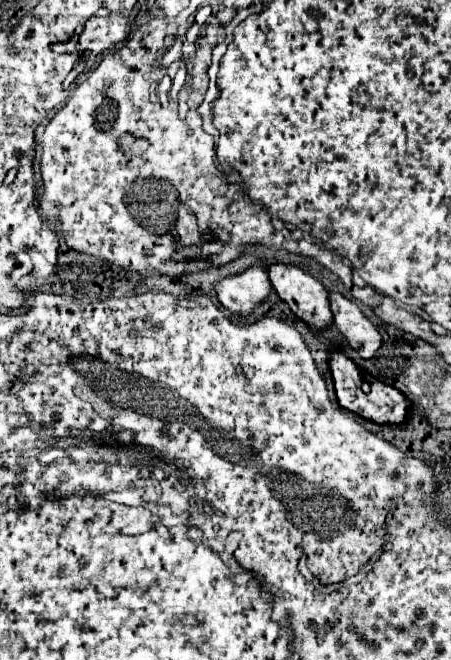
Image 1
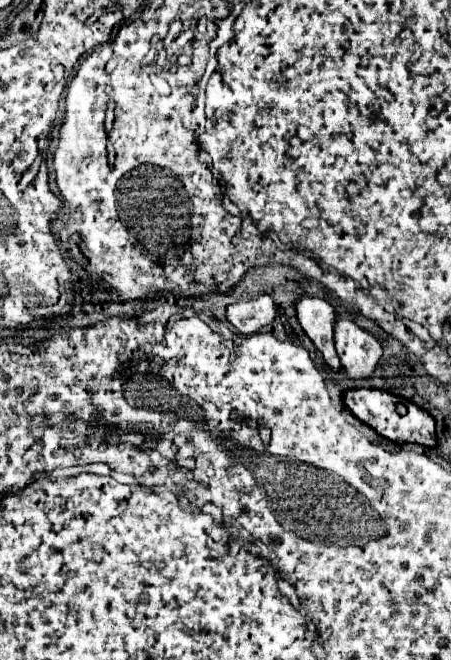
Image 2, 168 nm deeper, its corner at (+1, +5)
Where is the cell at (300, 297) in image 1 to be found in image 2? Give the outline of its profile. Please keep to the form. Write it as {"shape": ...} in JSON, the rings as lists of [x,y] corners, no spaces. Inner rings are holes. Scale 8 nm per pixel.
{"shape":[[[301,295],[295,301],[295,309],[297,309],[297,319],[299,319],[303,331],[307,333],[307,337],[323,353],[325,363],[331,369],[337,371],[341,367],[341,363],[339,363],[337,351],[335,351],[335,343],[333,343],[335,309],[331,307],[331,303],[321,299],[321,297]]]}

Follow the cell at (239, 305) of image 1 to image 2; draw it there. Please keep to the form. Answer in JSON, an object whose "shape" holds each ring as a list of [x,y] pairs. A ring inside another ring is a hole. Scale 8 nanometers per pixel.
{"shape":[[[251,295],[237,303],[227,305],[229,323],[243,335],[251,335],[269,325],[275,317],[275,305],[269,295]]]}

